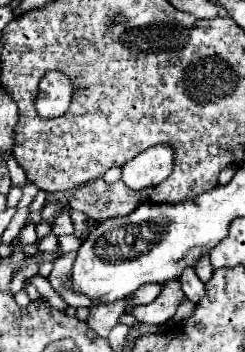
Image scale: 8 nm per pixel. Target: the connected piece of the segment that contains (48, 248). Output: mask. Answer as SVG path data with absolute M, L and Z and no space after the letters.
M49 233L46 239L39 242L38 250L43 252L57 252L59 250L58 237L53 233Z

